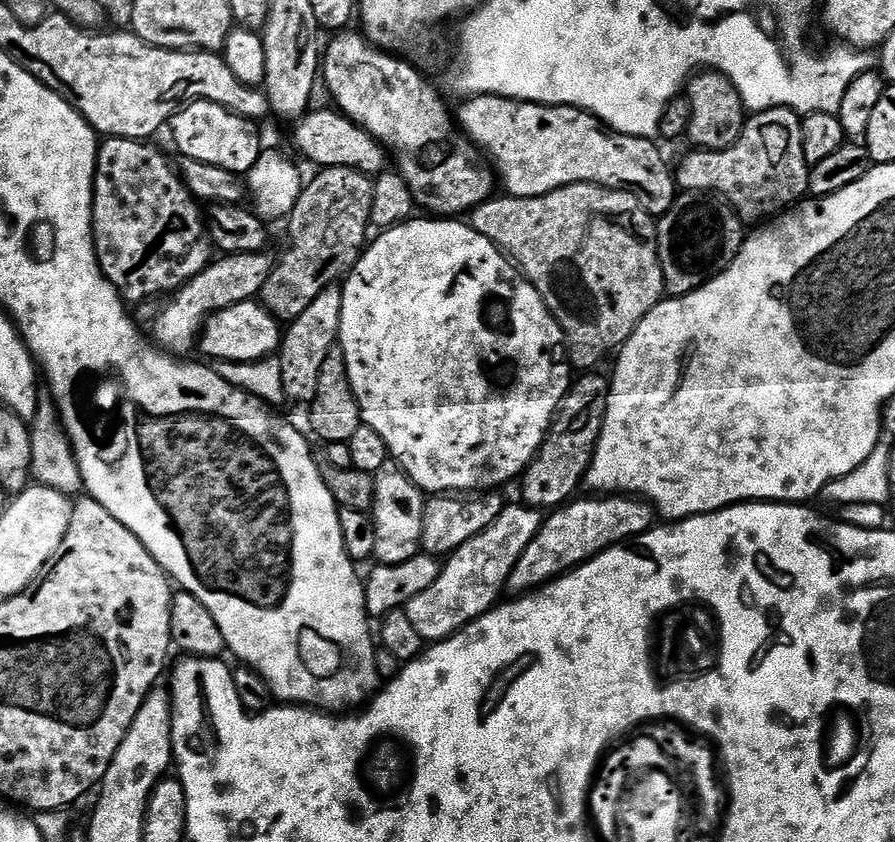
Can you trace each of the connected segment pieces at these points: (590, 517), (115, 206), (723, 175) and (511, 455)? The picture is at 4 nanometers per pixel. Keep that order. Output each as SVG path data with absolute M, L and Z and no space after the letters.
M588 494L585 497L585 500L573 499L555 509L545 519L538 534L534 534L534 542L530 542L526 550L522 550L522 558L518 558L514 570L510 570L506 585L509 597L527 596L528 593L574 571L578 565L593 560L607 548L635 540L637 536L654 527L653 505L643 498L627 494Z
M108 138L100 144L100 153L96 156L92 233L104 277L128 302L148 300L163 292L175 293L202 274L214 259L214 245L206 238L206 212L201 201L185 186L177 165L172 165L152 142Z
M767 108L765 112L758 112L747 117L744 125L744 132L740 135L738 142L730 147L724 148L720 152L709 152L707 150L692 150L692 153L685 158L680 164L680 169L675 169L677 185L685 192L715 192L724 197L731 204L732 209L740 215L740 219L745 222L751 220L760 220L756 222L764 222L769 218L775 217L777 214L793 207L797 202L803 201L809 195L808 190L808 173L810 166L806 162L806 154L802 148L802 116L801 113L793 112L790 108Z
M413 218L407 220L405 224L400 224L397 228L386 228L379 233L380 237L376 241L373 239L371 243L365 247L360 254L360 261L356 263L355 268L348 273L342 284L344 297L342 298L342 314L340 315L340 334L338 337L338 347L344 352L344 361L346 362L346 370L350 378L350 386L354 390L356 400L360 404L360 413L363 423L370 425L374 430L378 430L378 434L382 434L382 438L386 438L386 444L391 459L399 464L412 481L419 486L420 491L425 494L487 494L493 490L503 489L503 484L508 484L512 479L523 477L524 471L527 470L532 459L540 452L544 439L548 436L548 430L552 427L552 421L555 420L557 412L560 410L560 403L564 401L564 396L568 393L568 389L574 383L574 369L570 363L568 349L565 347L564 332L560 329L559 322L552 316L552 311L546 306L544 297L540 291L532 285L530 281L524 277L523 272L516 267L515 263L500 247L494 242L490 242L490 238L486 238L482 234L478 234L478 230L472 228L471 223L464 222L459 224L456 218L436 218L440 220L420 220L421 218Z

